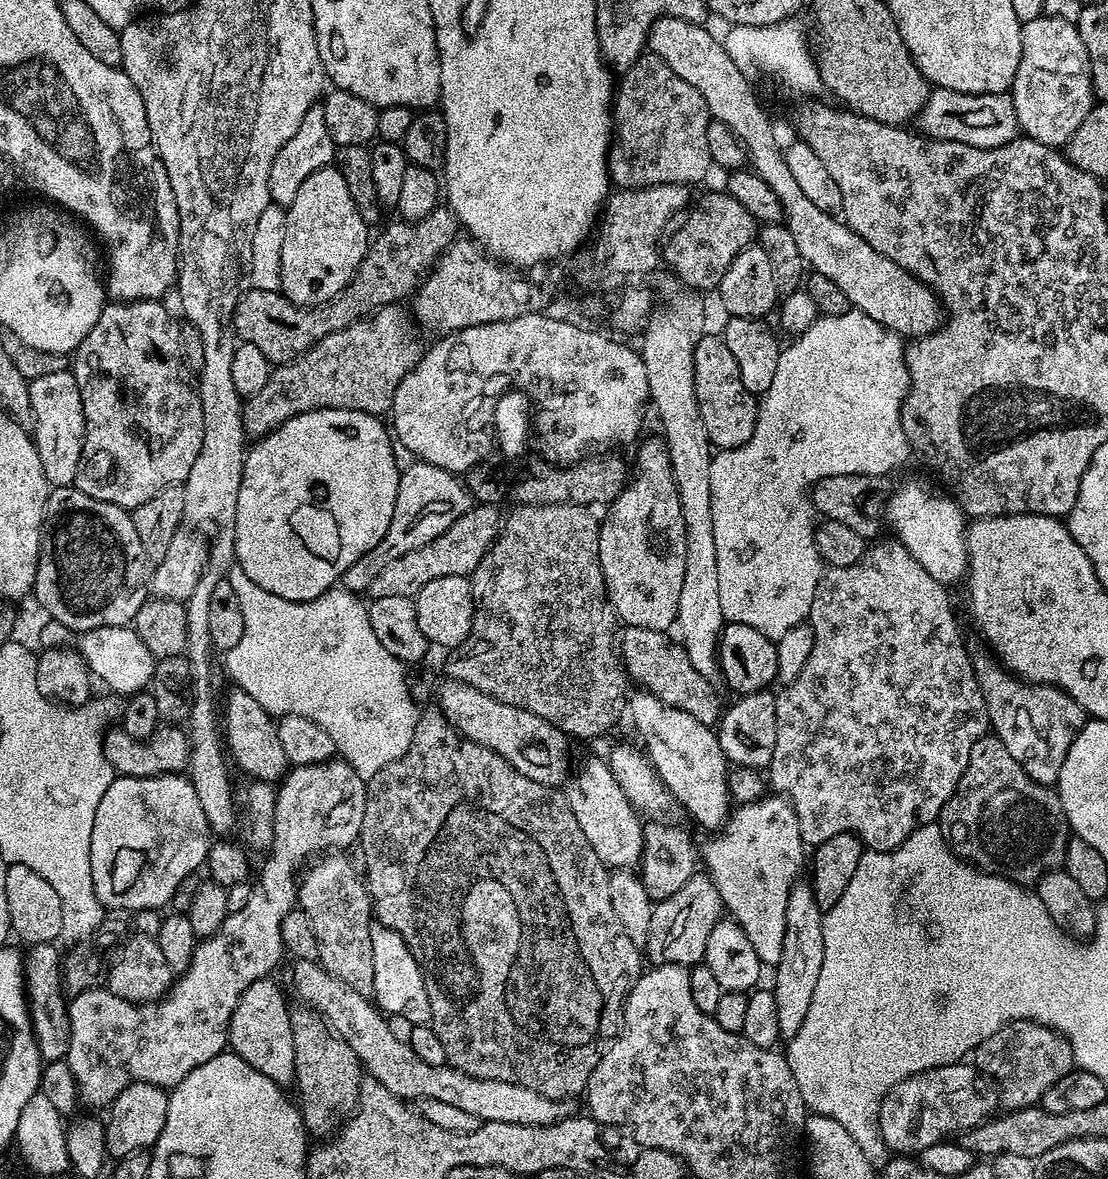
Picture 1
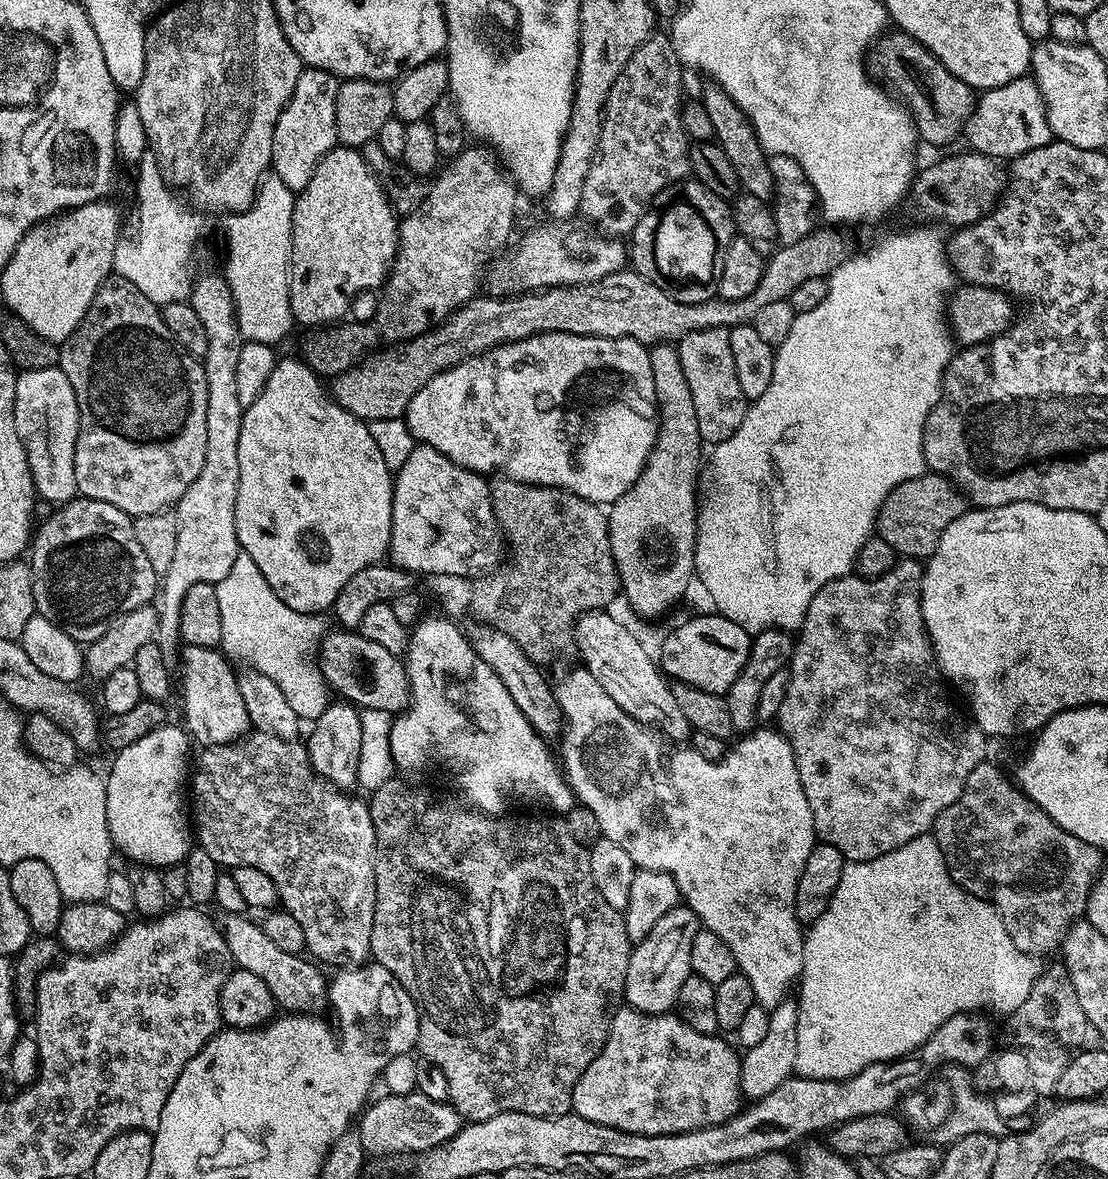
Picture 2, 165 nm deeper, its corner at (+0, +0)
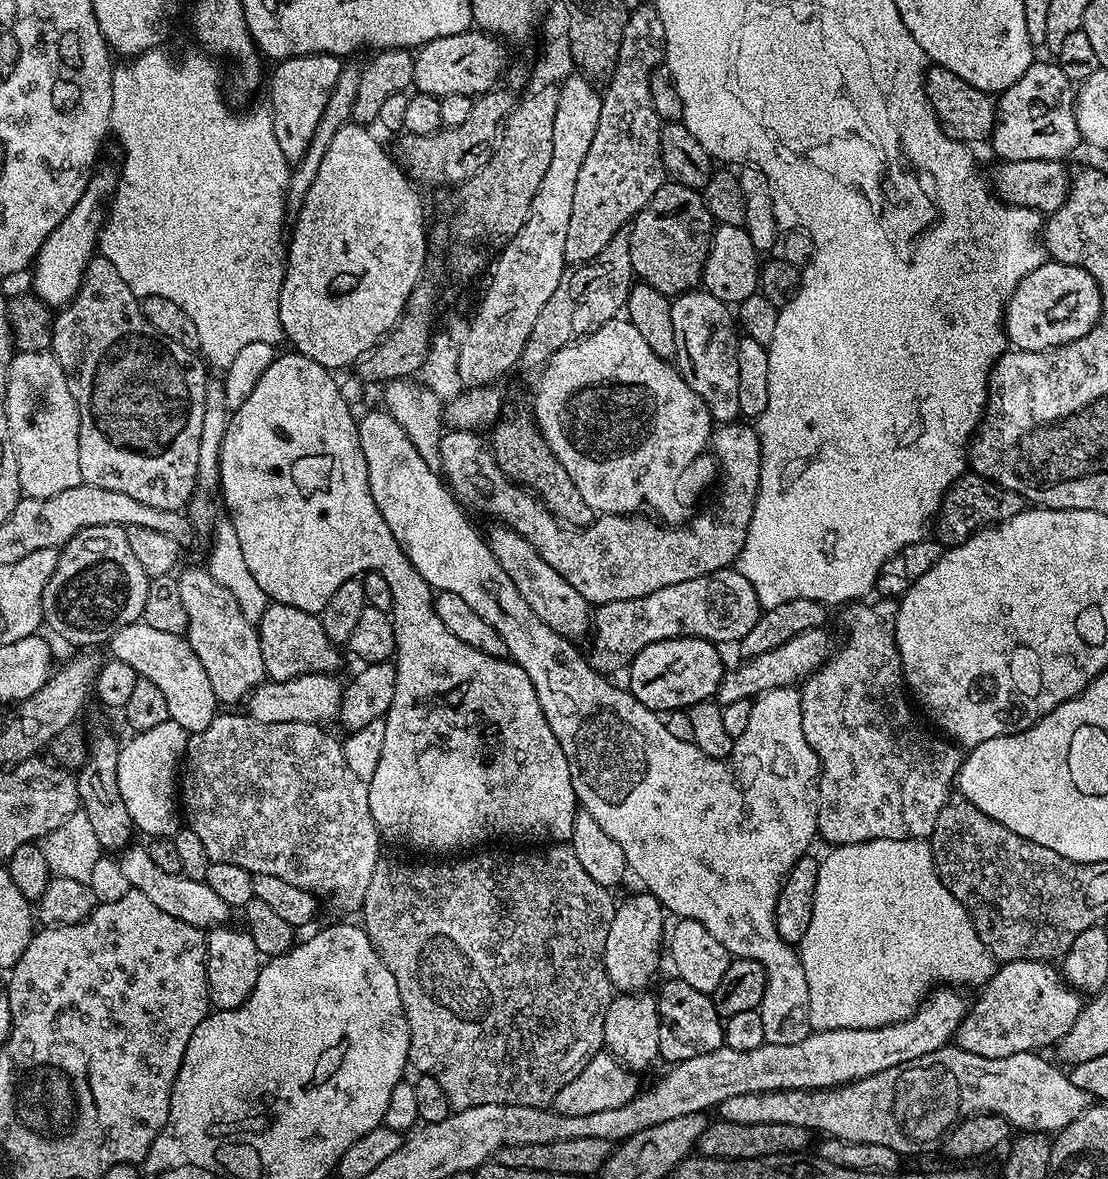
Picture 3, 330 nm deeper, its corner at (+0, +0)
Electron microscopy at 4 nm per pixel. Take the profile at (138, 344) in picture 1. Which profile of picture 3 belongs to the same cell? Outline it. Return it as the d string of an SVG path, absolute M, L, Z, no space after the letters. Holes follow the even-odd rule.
M99 254L93 256L86 266L78 294L55 313L52 321L52 347L50 350L56 355L66 374L70 394L74 394L74 402L78 406L80 415L78 466L82 466L83 483L90 486L102 486L102 490L118 490L118 494L126 494L138 502L143 502L145 506L154 506L154 510L179 512L187 509L192 497L198 492L196 482L198 478L198 442L202 442L202 414L206 402L206 386L210 379L210 372L205 361L197 353L178 346L178 342L170 342L170 338L158 334L158 330L154 330L154 326L150 326L142 307L141 297L133 294L130 286L126 286L126 282L122 282L122 274L118 274L118 269L106 257Z

